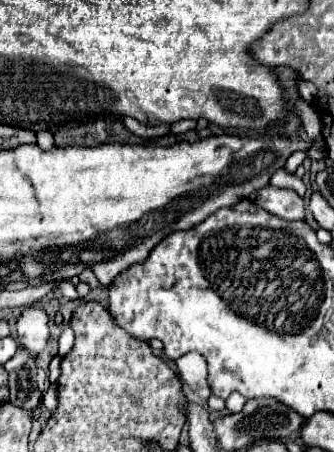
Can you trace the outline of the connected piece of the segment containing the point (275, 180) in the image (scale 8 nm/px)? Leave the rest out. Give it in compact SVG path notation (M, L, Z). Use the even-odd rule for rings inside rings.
M277 169L277 173L273 173L269 185L273 185L273 187L287 187L287 189L293 189L293 191L297 191L301 197L305 195L305 189L307 189L305 183L303 183L301 179L297 179L295 175L287 173L285 169Z

